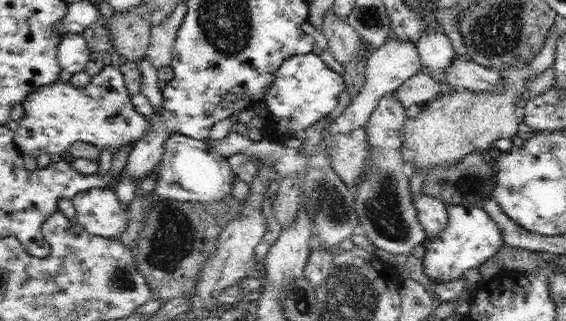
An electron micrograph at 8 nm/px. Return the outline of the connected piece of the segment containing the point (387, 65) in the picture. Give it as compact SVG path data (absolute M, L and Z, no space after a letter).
M386 40L380 47L372 50L368 56L366 75L362 88L353 95L350 105L346 107L342 115L336 119L332 125L331 133L353 132L362 130L368 122L372 111L376 109L378 103L390 94L394 94L396 89L412 75L416 75L420 69L421 59L418 55L416 45L413 43L402 43L398 40Z

